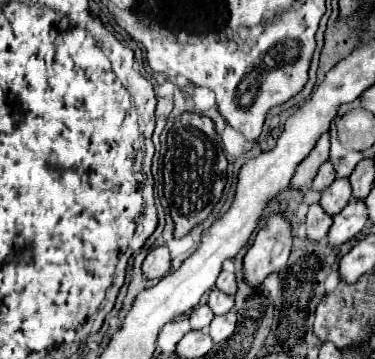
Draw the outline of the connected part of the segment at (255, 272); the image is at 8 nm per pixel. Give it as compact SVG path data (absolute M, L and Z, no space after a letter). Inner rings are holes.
M282 214L270 216L256 234L254 244L242 258L244 282L250 288L258 288L268 274L282 272L282 268L288 262L290 248L292 248L290 222Z

